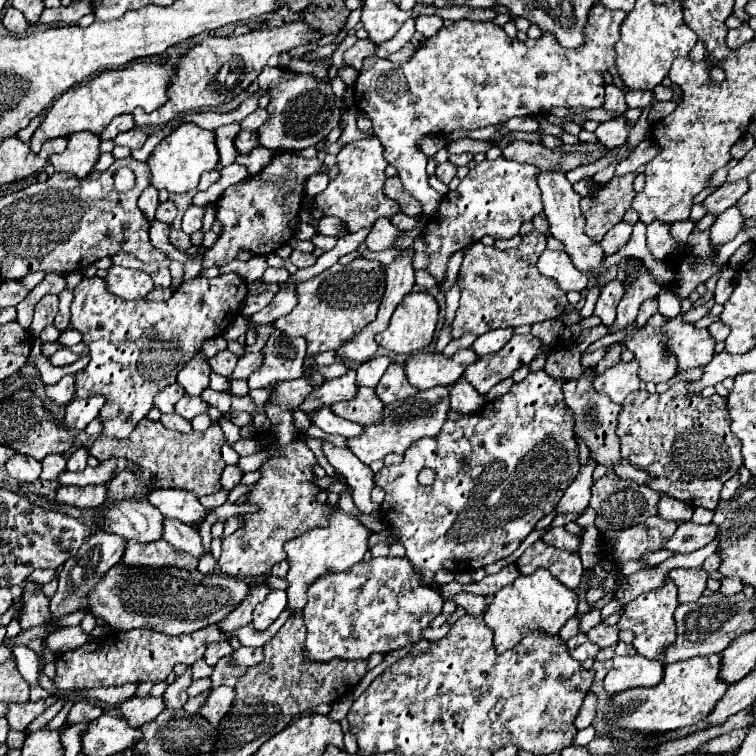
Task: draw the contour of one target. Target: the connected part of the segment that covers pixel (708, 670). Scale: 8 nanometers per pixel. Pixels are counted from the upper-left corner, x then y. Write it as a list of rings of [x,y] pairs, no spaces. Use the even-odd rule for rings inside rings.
[[[718,653],[664,665],[664,679],[656,687],[636,687],[612,695],[612,701],[606,709],[608,729],[632,729],[634,733],[656,735],[706,719],[728,689],[728,685],[720,679],[720,669],[722,655]]]

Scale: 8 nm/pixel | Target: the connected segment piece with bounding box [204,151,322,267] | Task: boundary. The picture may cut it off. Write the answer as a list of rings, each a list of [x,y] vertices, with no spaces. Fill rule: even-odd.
[[[284,151],[276,153],[270,165],[264,167],[258,175],[252,175],[244,183],[228,187],[216,201],[216,217],[222,223],[222,233],[214,247],[204,253],[204,267],[212,267],[214,263],[228,263],[236,259],[240,249],[252,251],[256,255],[270,255],[280,245],[288,243],[298,227],[298,211],[304,199],[306,177],[318,173],[320,169],[322,163],[318,159],[302,159],[294,153]],[[284,209],[292,209],[292,227]]]

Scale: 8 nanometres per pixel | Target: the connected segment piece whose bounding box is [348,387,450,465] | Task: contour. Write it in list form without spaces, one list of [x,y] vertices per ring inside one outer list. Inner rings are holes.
[[[434,387],[428,391],[418,391],[416,395],[404,401],[386,405],[384,421],[380,425],[366,427],[364,437],[356,437],[348,441],[348,447],[366,465],[370,465],[376,459],[384,459],[388,453],[404,453],[414,441],[422,437],[436,437],[436,433],[440,433],[448,417],[448,411],[450,411],[450,389],[448,387]]]

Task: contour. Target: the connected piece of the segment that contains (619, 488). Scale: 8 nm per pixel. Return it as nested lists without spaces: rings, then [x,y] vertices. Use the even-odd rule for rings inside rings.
[[[606,473],[602,479],[598,479],[592,485],[592,499],[590,499],[590,507],[596,509],[598,517],[596,517],[596,527],[600,531],[608,531],[608,529],[628,529],[636,523],[646,521],[648,517],[656,515],[656,503],[660,499],[660,493],[638,485],[636,481],[624,481],[620,479],[616,473]]]

